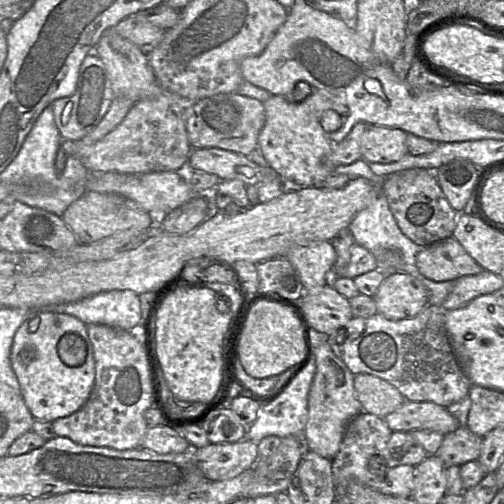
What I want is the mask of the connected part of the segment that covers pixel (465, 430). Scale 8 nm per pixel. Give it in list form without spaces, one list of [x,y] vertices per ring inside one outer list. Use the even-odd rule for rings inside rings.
[[[467,426],[459,427],[444,436],[436,454],[445,466],[461,466],[476,461],[481,452],[483,437],[473,433]]]

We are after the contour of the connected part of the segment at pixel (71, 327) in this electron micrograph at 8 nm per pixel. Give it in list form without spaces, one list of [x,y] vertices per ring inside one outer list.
[[[39,311],[33,313],[15,333],[10,361],[20,385],[20,393],[36,420],[53,422],[78,411],[88,400],[95,383],[95,359],[87,324],[75,316]]]

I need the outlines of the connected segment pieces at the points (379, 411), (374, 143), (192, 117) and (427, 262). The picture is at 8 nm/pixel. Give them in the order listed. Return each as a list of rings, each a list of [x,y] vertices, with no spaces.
[[[355,374],[354,389],[362,410],[382,418],[406,402],[395,386],[372,374]]]
[[[368,125],[361,138],[362,159],[382,164],[399,161],[409,153],[406,138],[401,129]]]
[[[232,92],[196,101],[185,111],[183,119],[193,149],[220,148],[246,156],[258,147],[258,136],[266,116],[261,101]]]
[[[453,236],[422,247],[416,256],[419,272],[436,282],[481,273],[479,265]]]

